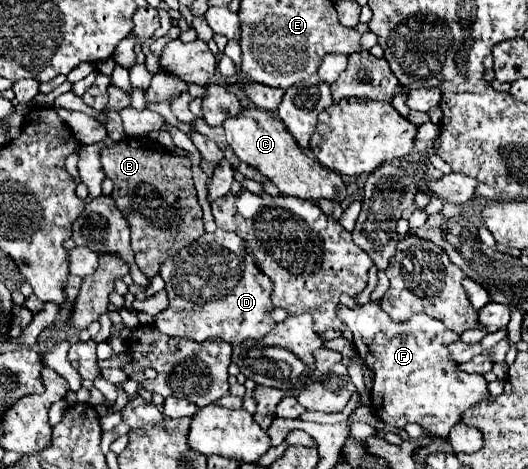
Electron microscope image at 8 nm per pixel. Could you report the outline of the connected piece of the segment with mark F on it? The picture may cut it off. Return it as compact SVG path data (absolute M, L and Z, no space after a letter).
M367 302L351 314L341 314L339 306L337 314L353 332L357 354L373 372L371 406L385 424L403 428L405 424L415 422L431 434L447 438L449 430L459 422L467 408L491 398L487 380L481 374L465 374L451 360L447 344L455 342L459 336L447 330L439 320L415 314L409 322L397 324L377 302Z

